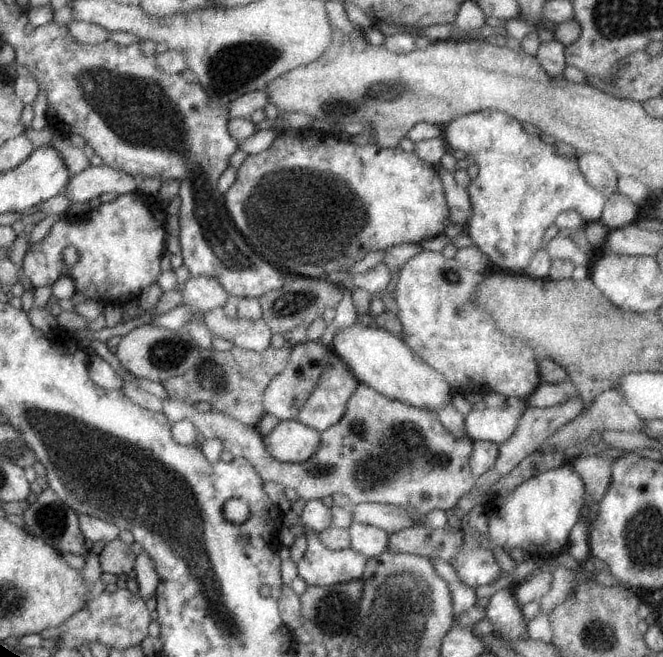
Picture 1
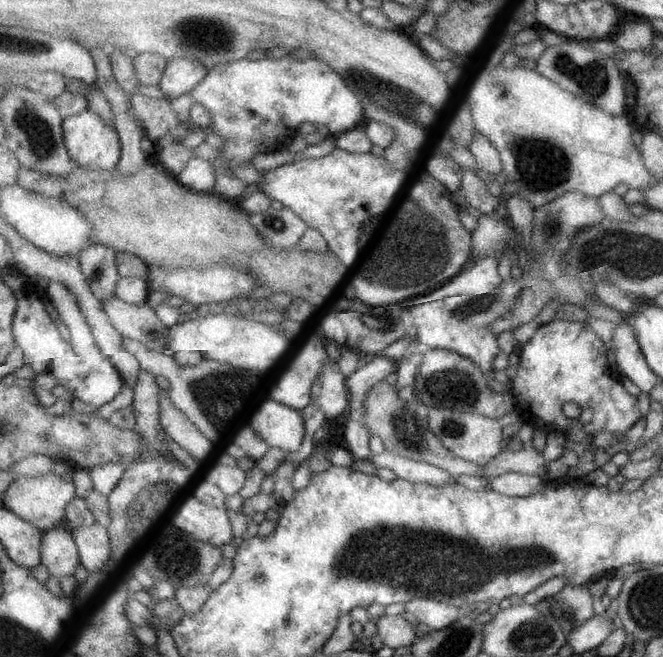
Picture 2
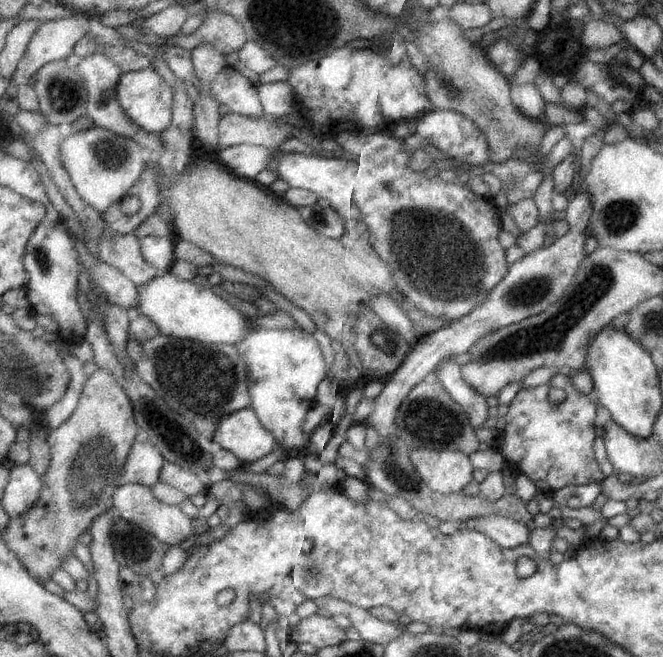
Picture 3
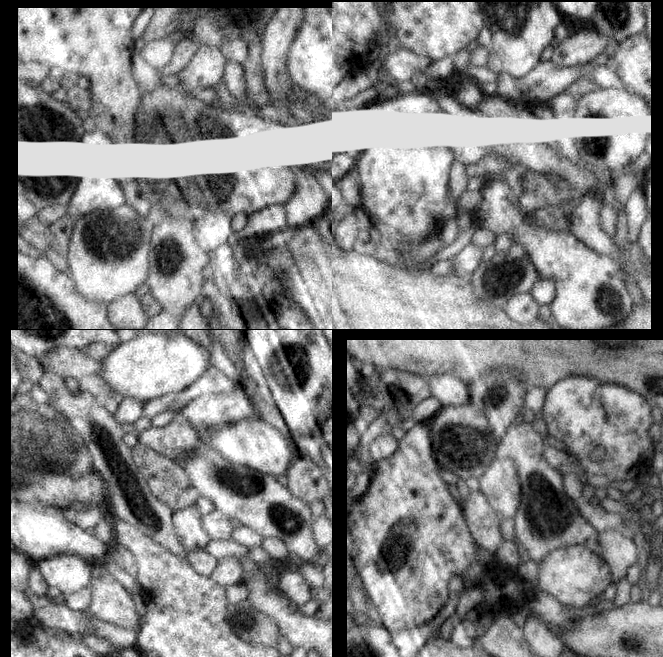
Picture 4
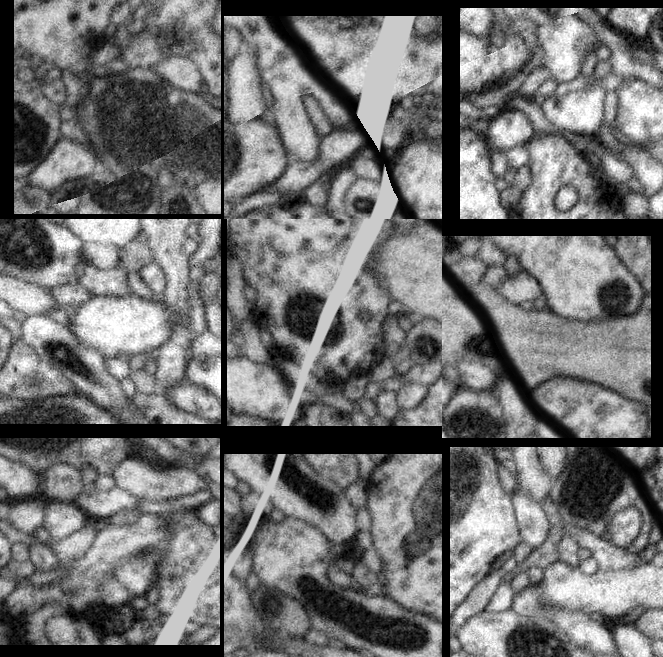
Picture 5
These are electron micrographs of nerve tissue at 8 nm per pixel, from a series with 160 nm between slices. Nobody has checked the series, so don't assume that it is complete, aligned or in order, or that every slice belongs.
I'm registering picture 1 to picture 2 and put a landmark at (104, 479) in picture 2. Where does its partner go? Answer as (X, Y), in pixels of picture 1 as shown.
(464, 590)

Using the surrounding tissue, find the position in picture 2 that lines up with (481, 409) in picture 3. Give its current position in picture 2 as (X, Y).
(497, 371)

